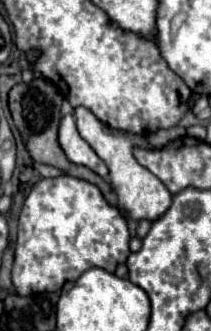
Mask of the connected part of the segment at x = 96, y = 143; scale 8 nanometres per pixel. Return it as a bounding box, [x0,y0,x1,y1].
[75,108,171,222]

